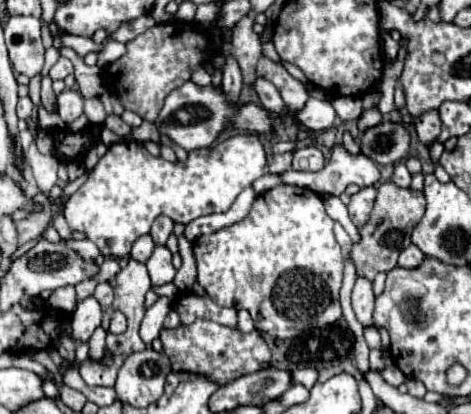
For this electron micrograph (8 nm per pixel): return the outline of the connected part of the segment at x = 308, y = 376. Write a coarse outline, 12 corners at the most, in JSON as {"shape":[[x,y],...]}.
{"shape":[[302,368],[292,372],[292,384],[308,390],[318,382],[318,370]]}

